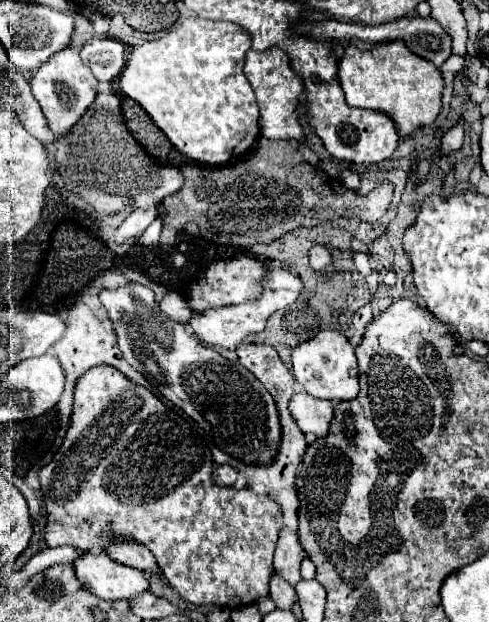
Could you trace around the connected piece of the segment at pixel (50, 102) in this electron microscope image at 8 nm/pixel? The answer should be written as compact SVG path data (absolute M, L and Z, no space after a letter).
M65 48L57 54L53 54L45 64L41 64L37 68L37 72L31 78L31 90L33 96L37 98L49 128L55 134L65 134L69 132L69 128L85 114L85 110L89 108L89 104L95 100L97 94L97 78L93 76L93 72L81 62L79 50L75 48Z

